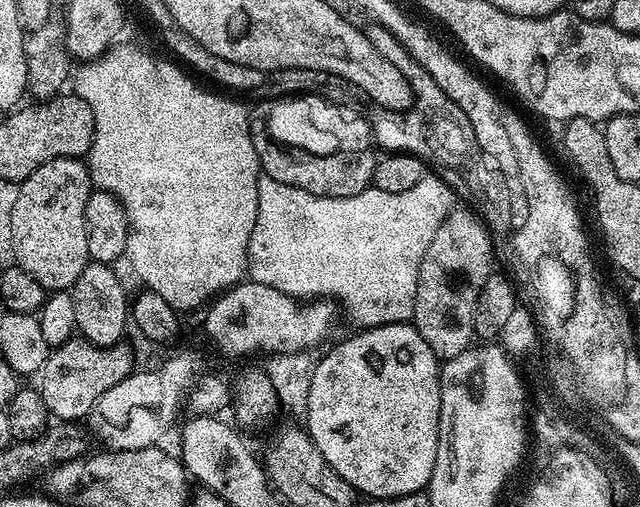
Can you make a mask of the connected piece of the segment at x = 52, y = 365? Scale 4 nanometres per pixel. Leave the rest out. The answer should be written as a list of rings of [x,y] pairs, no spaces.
[[[71,338],[49,353],[44,362],[40,378],[40,391],[44,406],[48,406],[51,417],[58,422],[82,422],[89,417],[94,403],[116,382],[128,378],[135,371],[134,356],[126,342],[110,348],[101,348],[81,338]]]

